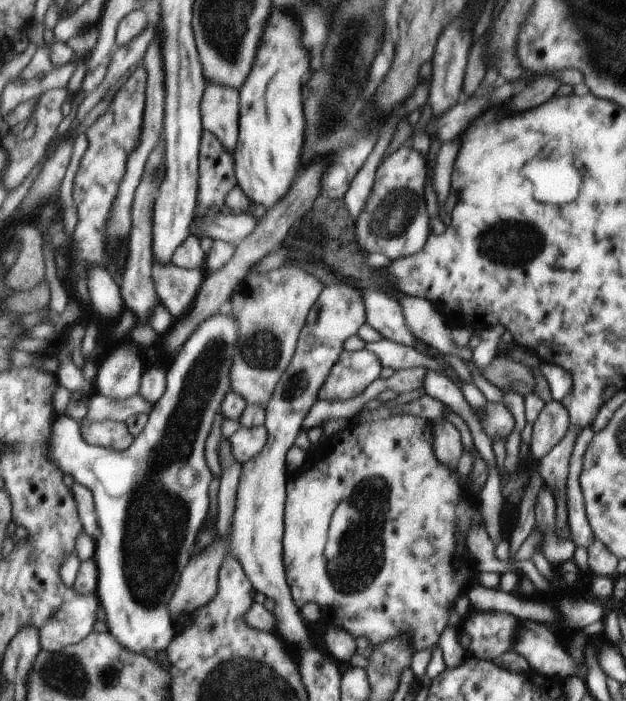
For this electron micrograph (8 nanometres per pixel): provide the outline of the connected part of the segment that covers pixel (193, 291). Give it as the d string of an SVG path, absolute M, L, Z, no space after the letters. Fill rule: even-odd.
M159 262L153 264L153 280L159 290L159 296L169 312L173 312L175 320L187 315L197 294L201 290L207 274L204 265L197 268L183 268L181 266L161 266Z

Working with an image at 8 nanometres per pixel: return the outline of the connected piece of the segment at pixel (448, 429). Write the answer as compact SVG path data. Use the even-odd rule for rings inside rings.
M434 419L432 422L434 431L434 453L440 462L445 462L449 467L455 468L457 460L461 456L461 442L459 432L455 430L453 423L447 419Z

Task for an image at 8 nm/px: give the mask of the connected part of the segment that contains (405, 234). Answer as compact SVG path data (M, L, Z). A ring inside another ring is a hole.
M401 146L401 150L389 154L375 170L375 182L365 200L365 208L361 210L357 220L349 223L353 225L357 244L363 249L385 256L390 261L419 252L429 234L429 218L423 202L423 184L425 160L419 152L409 146Z

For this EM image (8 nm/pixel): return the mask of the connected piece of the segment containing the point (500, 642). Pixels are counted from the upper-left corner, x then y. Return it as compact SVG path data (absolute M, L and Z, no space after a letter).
M473 612L459 628L469 636L468 654L491 661L505 650L511 650L517 620L503 612Z

